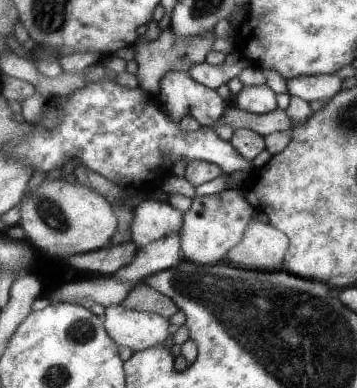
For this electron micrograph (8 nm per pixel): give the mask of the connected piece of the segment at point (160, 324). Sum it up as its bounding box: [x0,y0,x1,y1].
[104,304,170,352]

